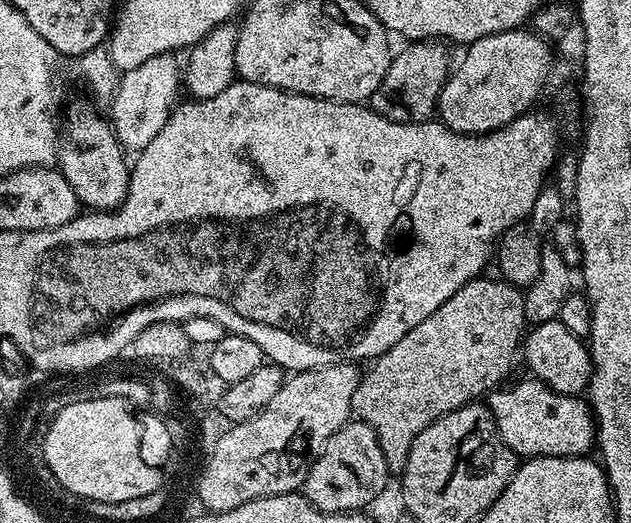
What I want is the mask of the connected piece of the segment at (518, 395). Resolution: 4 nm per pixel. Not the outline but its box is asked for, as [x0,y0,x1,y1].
[486,379,598,458]

